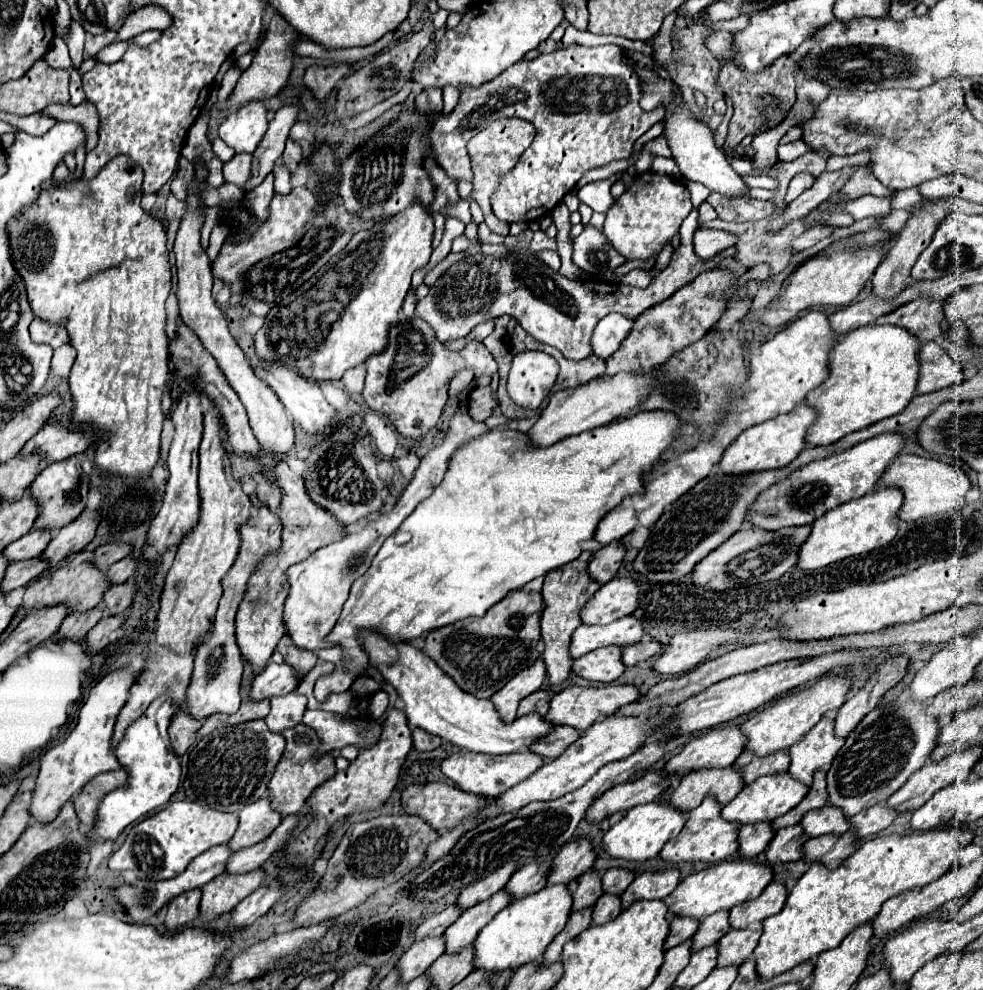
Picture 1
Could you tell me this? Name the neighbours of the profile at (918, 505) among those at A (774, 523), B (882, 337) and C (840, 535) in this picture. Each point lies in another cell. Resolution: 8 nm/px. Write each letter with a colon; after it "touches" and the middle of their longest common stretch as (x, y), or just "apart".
A: touches (884, 471)
B: apart
C: touches (902, 495)

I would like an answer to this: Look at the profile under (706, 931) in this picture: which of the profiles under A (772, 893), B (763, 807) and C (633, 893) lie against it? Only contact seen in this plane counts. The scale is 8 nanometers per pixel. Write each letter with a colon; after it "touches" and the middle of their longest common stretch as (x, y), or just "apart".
A: touches (728, 919)
B: apart
C: apart

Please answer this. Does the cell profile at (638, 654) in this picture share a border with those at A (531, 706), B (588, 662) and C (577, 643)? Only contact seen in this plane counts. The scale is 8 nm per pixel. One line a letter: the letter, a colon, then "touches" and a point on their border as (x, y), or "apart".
A: apart
B: touches (622, 660)
C: touches (632, 644)

